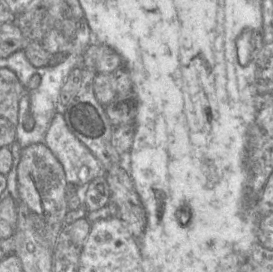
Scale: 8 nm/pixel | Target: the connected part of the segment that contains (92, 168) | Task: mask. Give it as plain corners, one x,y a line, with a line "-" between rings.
62,110
54,115
46,132
44,144
62,165
68,183
77,186
88,185
104,173
98,159
69,130

